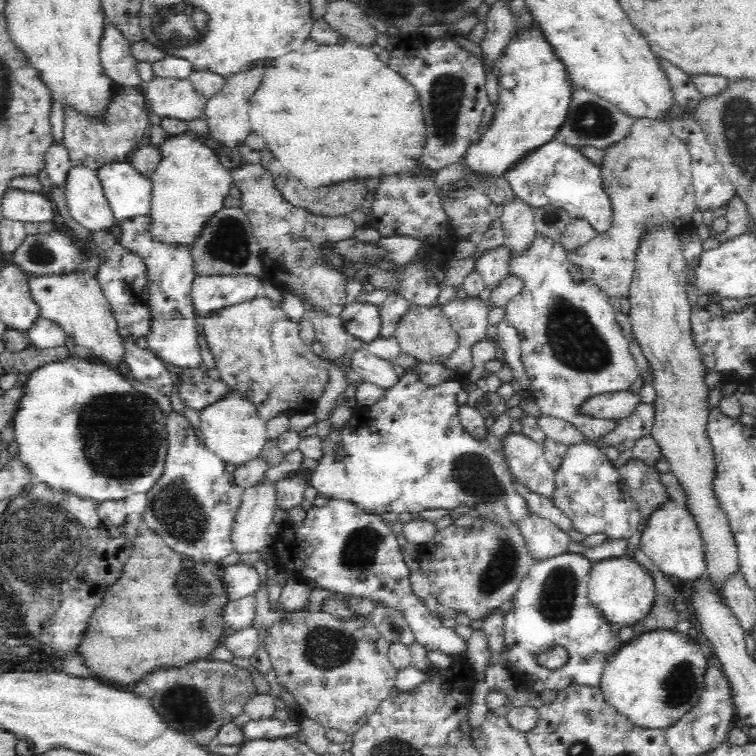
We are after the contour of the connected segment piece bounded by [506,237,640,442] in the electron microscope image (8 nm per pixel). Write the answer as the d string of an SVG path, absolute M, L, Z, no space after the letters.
M536 237L534 244L531 246L531 252L527 256L520 257L519 260L511 261L511 267L513 272L517 272L523 278L523 289L520 294L517 294L515 298L512 298L506 305L506 320L511 326L516 328L518 337L521 341L521 359L526 370L526 375L532 382L533 400L539 406L542 415L553 416L554 418L561 418L566 422L573 424L584 440L597 440L600 436L603 436L604 432L608 432L612 427L611 422L594 418L591 414L588 414L586 410L583 410L584 404L590 401L590 398L602 393L618 392L622 390L628 390L635 383L640 373L637 371L637 365L631 353L629 352L629 345L624 336L624 332L621 332L621 327L615 318L615 311L609 303L609 297L606 293L602 292L598 287L590 285L590 283L572 283L572 277L570 276L569 269L570 264L566 256L567 250L561 242L555 242L550 239Z

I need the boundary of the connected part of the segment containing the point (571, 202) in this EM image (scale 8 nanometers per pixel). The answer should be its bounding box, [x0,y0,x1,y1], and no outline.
[506,133,613,233]

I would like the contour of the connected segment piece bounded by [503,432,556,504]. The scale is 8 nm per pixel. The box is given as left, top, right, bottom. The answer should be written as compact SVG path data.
M523 432L510 433L503 441L505 461L511 474L530 492L550 498L555 504L555 470L547 463L544 448Z

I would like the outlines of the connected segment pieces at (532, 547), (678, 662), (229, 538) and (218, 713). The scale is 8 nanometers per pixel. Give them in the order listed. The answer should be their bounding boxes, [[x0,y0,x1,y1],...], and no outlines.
[[517,506,570,560],[599,630,704,729],[143,408,245,562],[130,659,256,747]]

